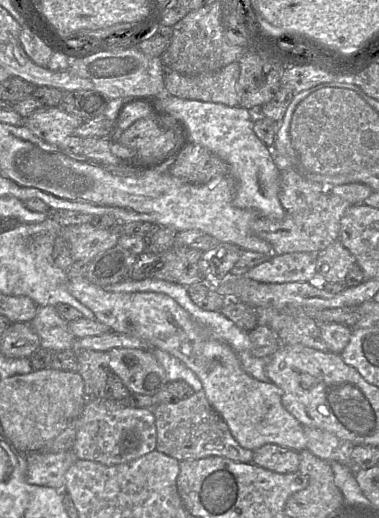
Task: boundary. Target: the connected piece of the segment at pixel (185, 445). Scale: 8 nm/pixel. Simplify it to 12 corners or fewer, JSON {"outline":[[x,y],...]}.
{"outline":[[203,389],[153,413],[156,450],[252,463]]}

